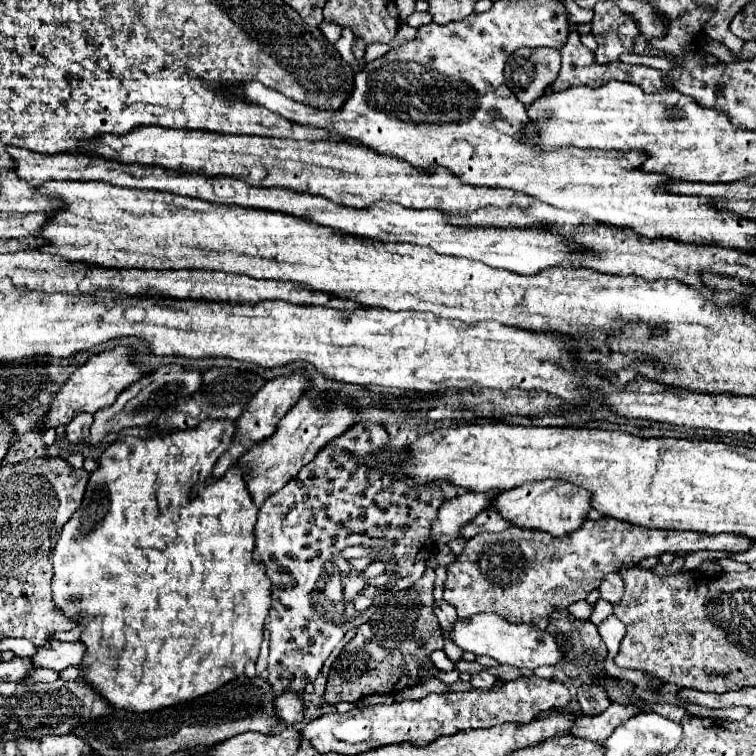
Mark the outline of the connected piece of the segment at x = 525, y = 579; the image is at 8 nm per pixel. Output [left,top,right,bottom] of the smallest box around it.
[443,516,753,630]

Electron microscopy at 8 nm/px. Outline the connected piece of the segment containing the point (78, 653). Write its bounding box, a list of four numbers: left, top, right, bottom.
[33,640,85,670]

